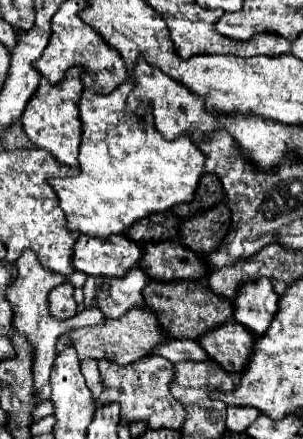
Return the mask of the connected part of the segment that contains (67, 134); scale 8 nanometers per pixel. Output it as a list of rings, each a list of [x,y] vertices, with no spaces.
[[[81,66],[71,68],[65,78],[59,84],[49,84],[45,78],[41,78],[41,84],[33,98],[29,100],[21,122],[23,130],[29,136],[29,140],[37,146],[47,150],[59,164],[65,166],[79,166],[77,154],[79,154],[79,144],[81,144],[81,118],[79,118],[79,98],[83,94],[83,76],[85,70]]]

